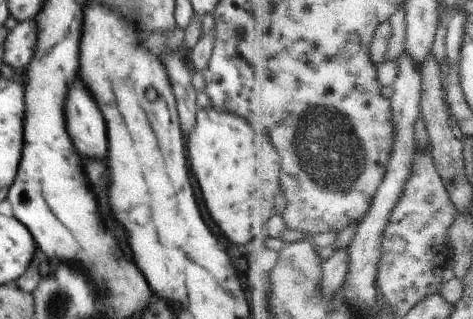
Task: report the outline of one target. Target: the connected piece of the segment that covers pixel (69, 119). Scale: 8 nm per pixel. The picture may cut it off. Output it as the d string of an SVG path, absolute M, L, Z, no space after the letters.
M82 80L80 86L74 82L66 96L66 130L86 158L106 156L106 122Z

